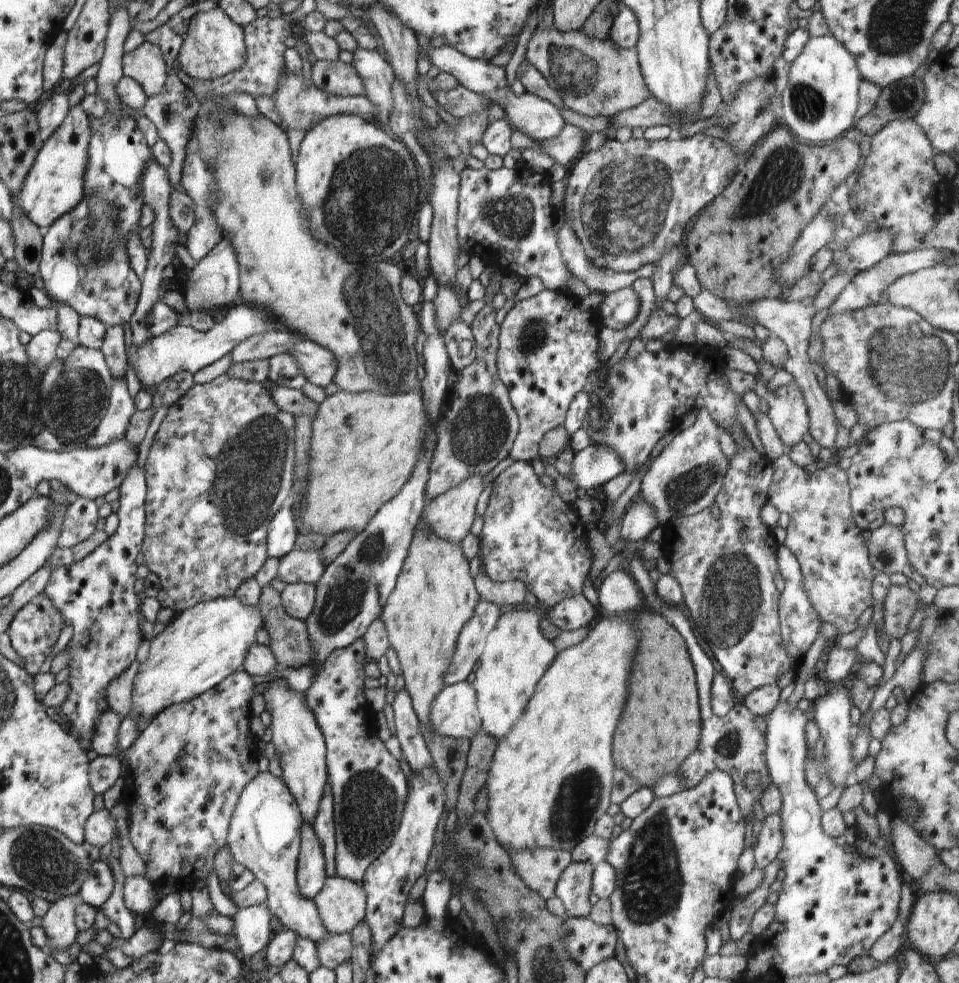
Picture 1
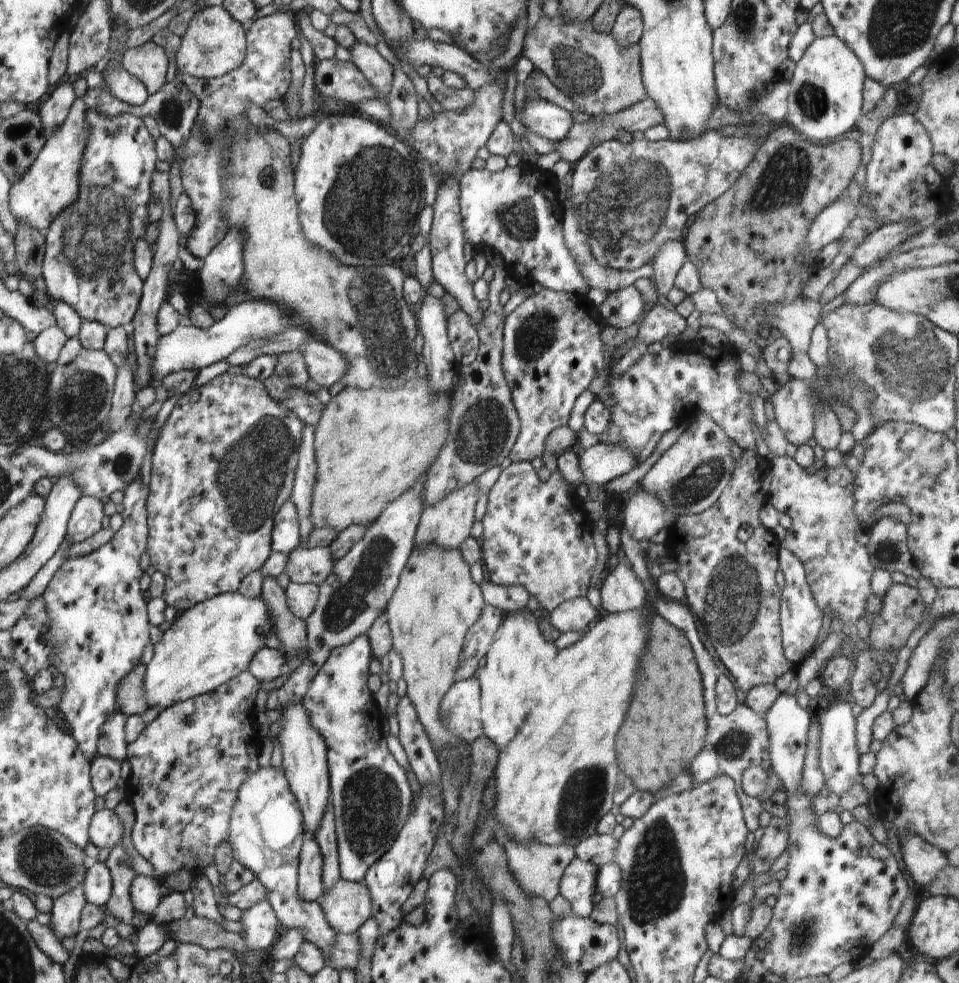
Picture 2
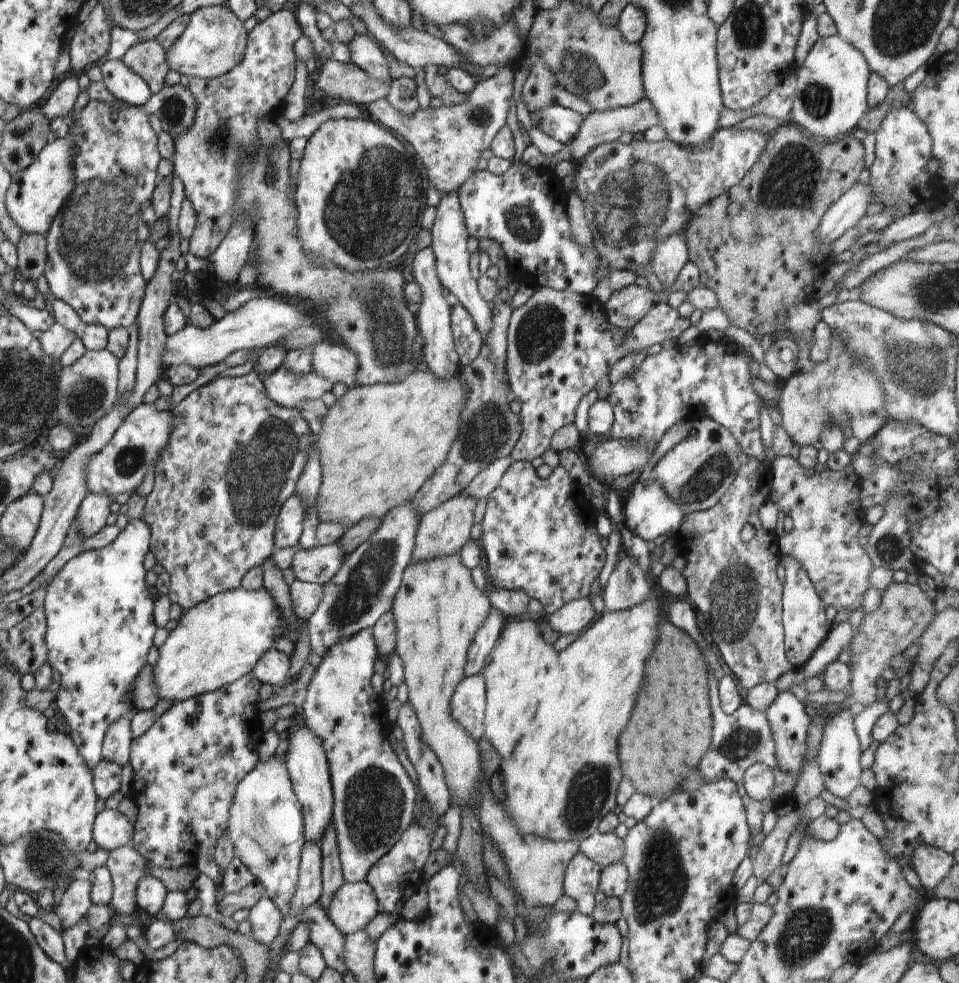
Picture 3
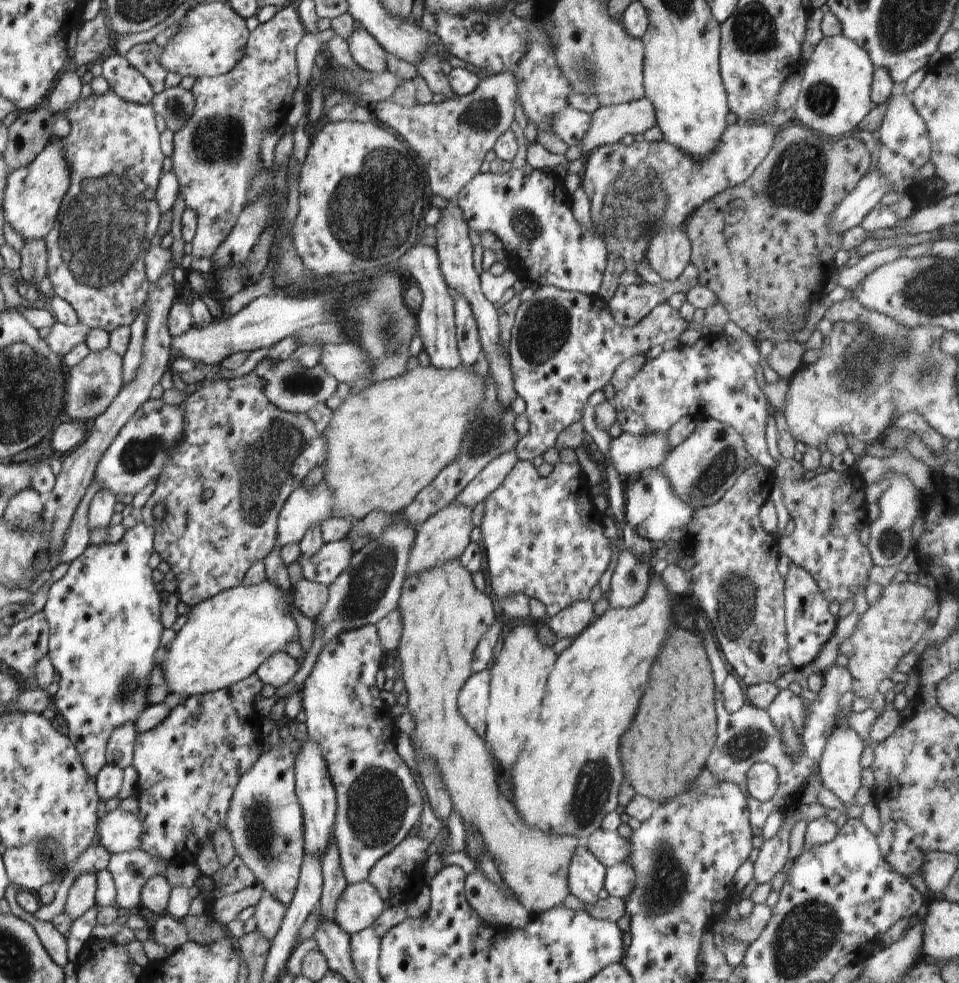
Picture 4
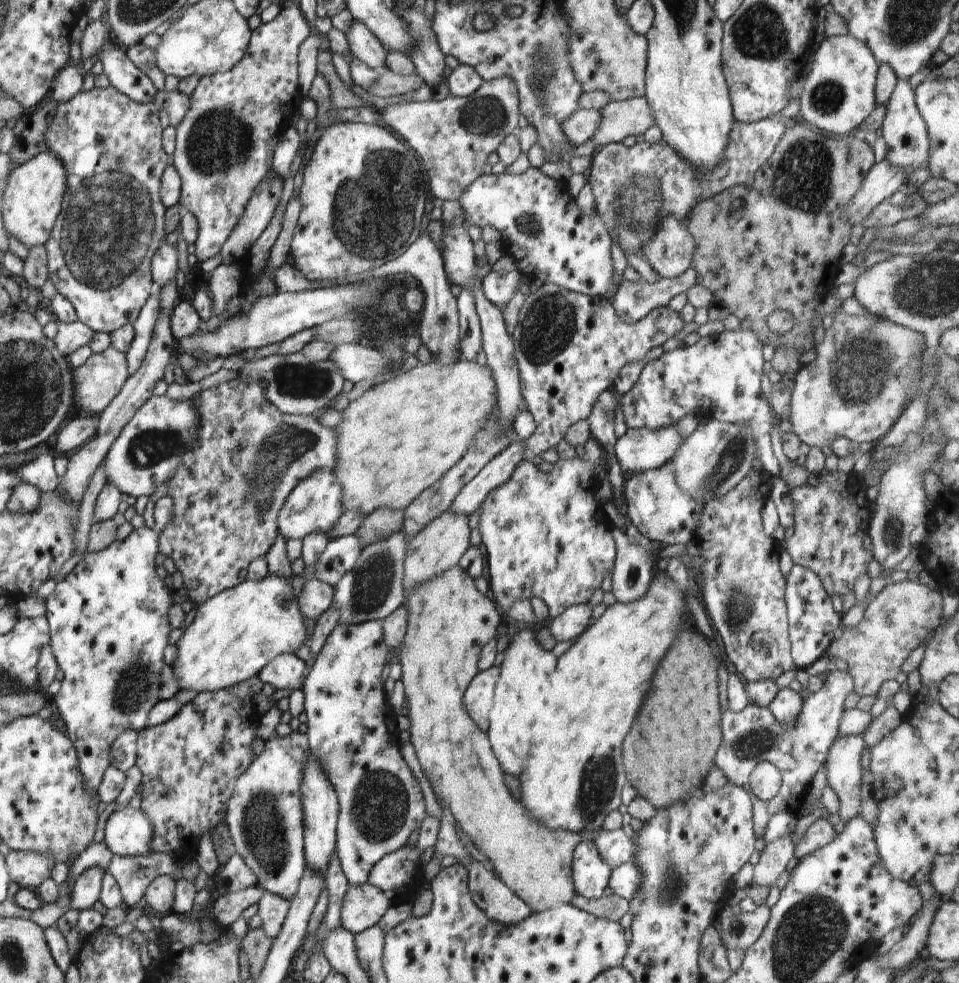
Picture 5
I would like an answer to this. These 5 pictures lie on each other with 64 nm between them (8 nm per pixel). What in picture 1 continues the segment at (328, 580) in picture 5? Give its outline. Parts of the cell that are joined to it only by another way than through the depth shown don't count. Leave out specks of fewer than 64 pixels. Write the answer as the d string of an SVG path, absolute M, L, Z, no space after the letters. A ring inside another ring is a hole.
M292 549L280 558L277 576L287 584L308 583L315 585L327 566L322 562L320 550Z

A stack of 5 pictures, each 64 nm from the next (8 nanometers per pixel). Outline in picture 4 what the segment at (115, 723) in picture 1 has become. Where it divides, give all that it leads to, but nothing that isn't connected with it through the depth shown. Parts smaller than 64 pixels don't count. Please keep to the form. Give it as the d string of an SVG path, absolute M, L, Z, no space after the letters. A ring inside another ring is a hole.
M131 723L119 727L111 734L106 748L106 763L124 771L133 762L137 730Z

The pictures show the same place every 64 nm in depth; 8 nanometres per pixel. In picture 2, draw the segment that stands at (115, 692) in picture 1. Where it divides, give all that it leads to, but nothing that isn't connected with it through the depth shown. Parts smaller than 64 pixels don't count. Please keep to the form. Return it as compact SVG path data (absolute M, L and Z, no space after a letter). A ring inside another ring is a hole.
M138 664L138 667L122 680L118 688L118 712L120 714L141 716L148 709L146 698L144 698L144 674L146 674L146 665Z

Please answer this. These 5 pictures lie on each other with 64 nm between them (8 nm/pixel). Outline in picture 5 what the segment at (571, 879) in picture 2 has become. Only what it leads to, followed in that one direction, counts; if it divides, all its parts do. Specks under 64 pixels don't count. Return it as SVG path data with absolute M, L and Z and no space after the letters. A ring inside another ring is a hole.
M580 842L573 853L573 884L578 895L598 899L609 886L613 870L602 860L594 842Z

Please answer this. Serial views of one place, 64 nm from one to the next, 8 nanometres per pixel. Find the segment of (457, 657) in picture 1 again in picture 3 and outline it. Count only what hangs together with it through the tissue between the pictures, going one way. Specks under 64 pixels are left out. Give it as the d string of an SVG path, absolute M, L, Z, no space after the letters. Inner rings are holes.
M491 607L484 624L478 628L468 648L466 666L464 666L464 676L469 677L482 672L486 664L484 658L488 660L490 652L494 650L494 644L502 629L502 614L496 608Z

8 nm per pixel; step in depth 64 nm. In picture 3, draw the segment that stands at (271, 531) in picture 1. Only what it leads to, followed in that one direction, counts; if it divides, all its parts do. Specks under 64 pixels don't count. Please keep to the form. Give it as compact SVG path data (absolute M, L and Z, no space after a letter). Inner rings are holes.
M293 494L281 506L276 518L274 552L287 546L296 546L299 543L304 518L306 518L306 508L302 504L302 498L298 494Z

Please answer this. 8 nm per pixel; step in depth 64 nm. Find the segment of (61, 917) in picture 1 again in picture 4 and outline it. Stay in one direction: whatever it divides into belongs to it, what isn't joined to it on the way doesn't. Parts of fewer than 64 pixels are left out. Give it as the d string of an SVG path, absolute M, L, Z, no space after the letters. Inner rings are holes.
M94 872L82 873L82 876L75 880L65 905L65 913L69 914L70 918L75 920L95 906L97 884L98 876Z

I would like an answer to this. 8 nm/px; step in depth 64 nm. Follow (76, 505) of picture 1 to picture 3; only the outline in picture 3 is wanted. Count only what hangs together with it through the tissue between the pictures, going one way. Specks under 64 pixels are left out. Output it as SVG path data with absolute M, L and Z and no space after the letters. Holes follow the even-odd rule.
M88 493L84 497L84 500L80 502L80 508L78 508L78 514L74 520L78 520L78 528L80 528L80 534L82 538L88 538L100 532L108 522L108 515L110 513L110 498L104 494L92 494Z

